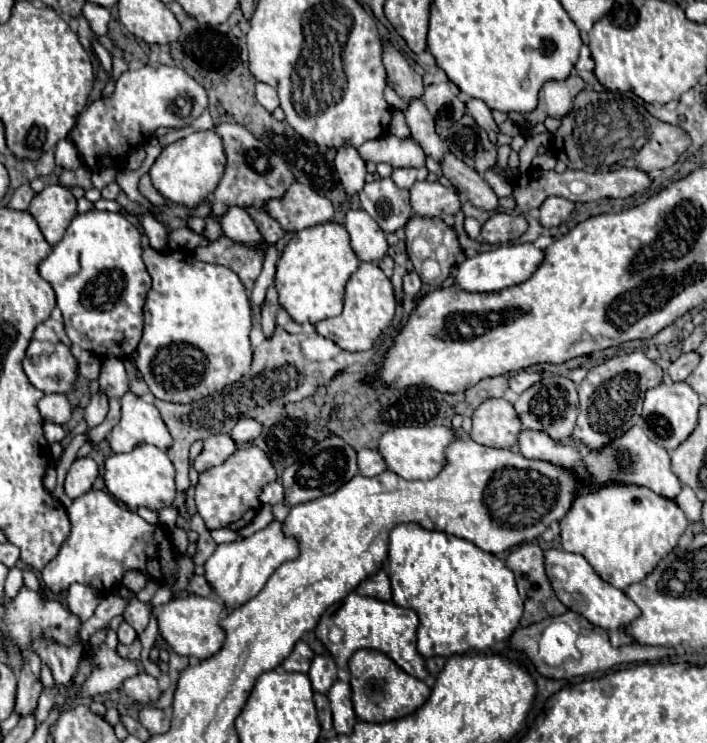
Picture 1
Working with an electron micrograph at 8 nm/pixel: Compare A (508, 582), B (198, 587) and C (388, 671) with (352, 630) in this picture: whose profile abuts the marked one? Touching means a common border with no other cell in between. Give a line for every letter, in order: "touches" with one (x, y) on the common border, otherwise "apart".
A: touches (417, 626)
B: apart
C: touches (389, 659)

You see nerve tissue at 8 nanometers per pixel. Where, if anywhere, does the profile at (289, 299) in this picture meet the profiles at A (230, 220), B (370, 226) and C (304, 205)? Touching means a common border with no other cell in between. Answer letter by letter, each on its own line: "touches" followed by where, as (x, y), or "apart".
A: apart
B: touches (350, 243)
C: touches (314, 225)

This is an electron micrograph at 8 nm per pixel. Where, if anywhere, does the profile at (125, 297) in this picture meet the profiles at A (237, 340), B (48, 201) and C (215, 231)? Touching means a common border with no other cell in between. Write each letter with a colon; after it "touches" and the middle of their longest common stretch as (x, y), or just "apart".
A: touches (145, 297)
B: touches (65, 229)
C: apart

